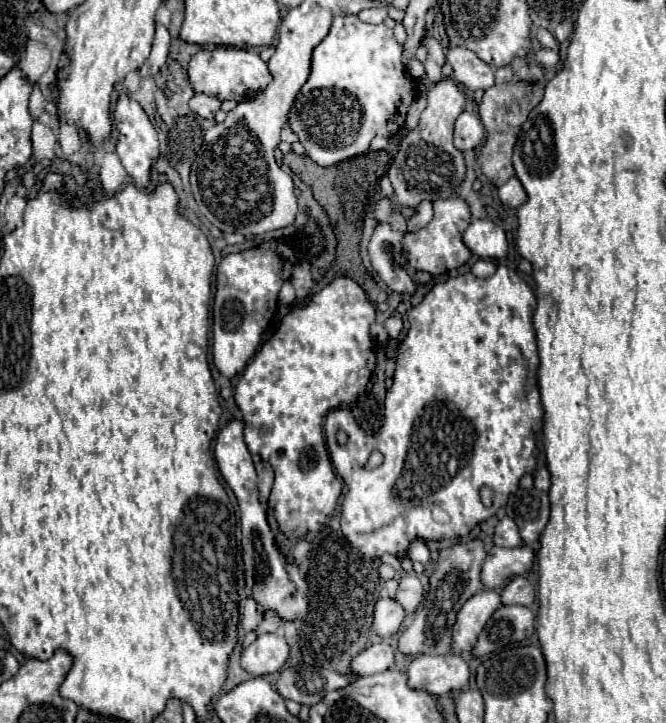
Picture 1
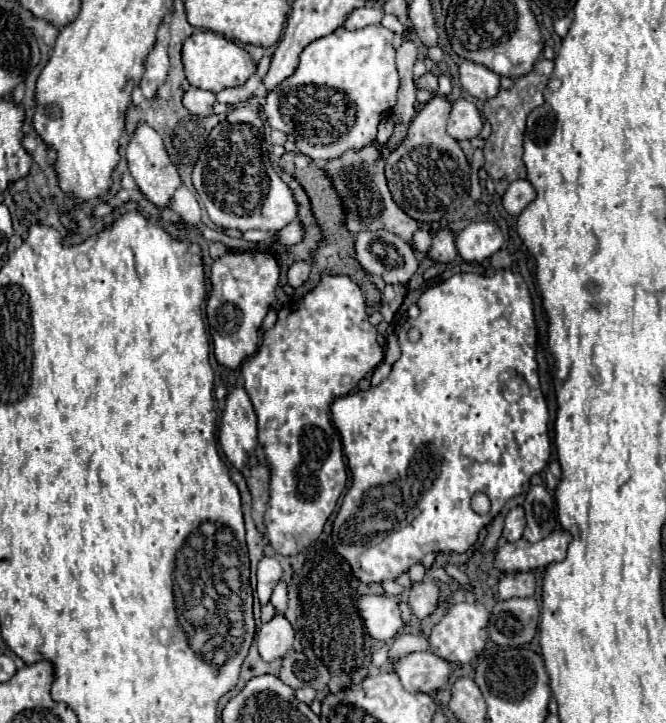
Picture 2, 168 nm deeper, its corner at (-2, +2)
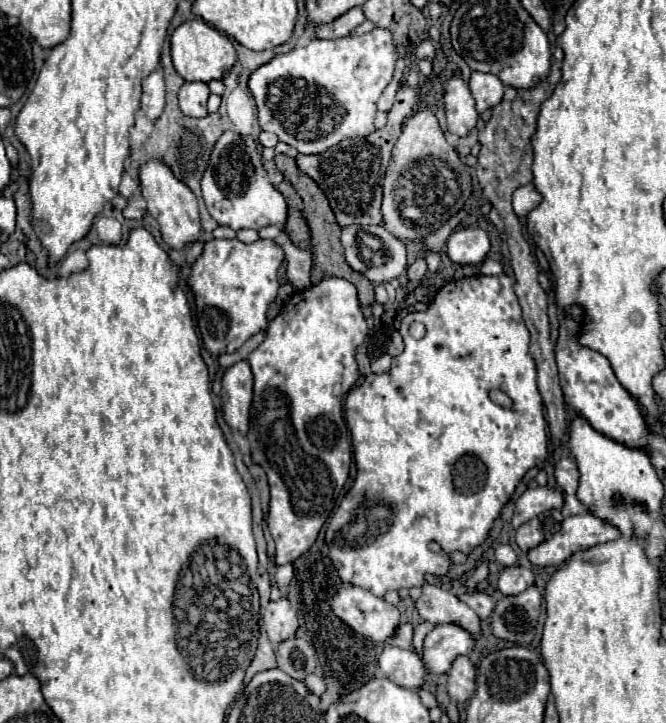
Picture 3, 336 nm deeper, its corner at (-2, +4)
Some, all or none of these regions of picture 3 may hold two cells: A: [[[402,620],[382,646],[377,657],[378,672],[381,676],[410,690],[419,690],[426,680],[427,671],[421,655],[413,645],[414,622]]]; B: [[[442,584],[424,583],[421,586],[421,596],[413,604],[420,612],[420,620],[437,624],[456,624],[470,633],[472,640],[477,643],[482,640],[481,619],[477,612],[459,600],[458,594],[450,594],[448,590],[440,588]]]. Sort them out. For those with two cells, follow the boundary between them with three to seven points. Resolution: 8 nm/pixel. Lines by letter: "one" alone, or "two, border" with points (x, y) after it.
A: two, border (386, 644), (404, 647), (416, 653)
B: one

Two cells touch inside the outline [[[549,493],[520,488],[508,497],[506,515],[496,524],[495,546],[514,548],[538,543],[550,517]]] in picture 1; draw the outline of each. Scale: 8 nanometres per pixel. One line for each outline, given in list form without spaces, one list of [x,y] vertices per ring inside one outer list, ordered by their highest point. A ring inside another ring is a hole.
[[[520,488],[508,497],[506,515],[516,522],[523,545],[538,543],[550,517],[549,493],[532,488]]]
[[[505,515],[495,527],[495,534],[493,535],[495,546],[514,548],[515,546],[523,545],[519,528],[512,518]]]

